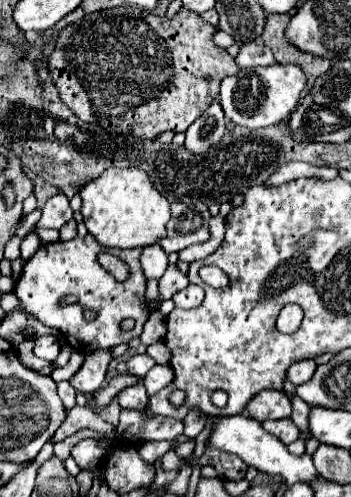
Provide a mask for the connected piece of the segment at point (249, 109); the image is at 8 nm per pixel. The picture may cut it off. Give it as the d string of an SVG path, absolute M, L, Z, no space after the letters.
M270 65L256 69L240 69L236 75L226 77L220 89L220 105L226 117L248 129L268 127L284 121L298 105L300 93L306 87L306 77L298 65Z

